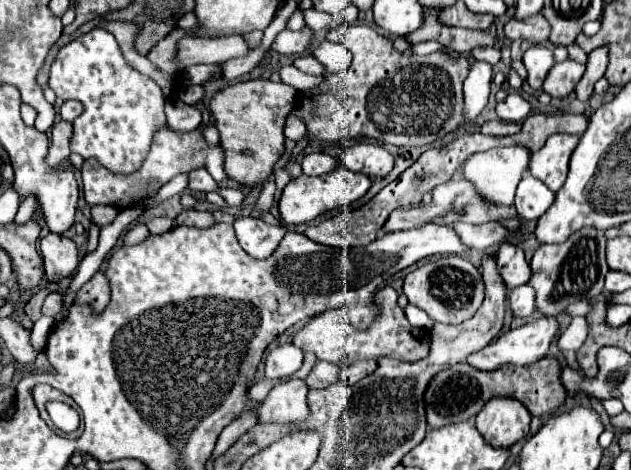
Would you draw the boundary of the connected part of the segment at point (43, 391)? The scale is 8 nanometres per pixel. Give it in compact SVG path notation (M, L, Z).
M36 385L36 387L32 389L32 397L34 397L34 401L36 401L36 407L38 407L42 419L48 423L48 427L54 429L54 431L58 431L58 435L64 435L64 437L66 437L66 433L60 431L60 429L50 421L50 415L48 415L48 411L46 411L46 403L48 403L48 401L68 403L70 397L66 397L64 393L60 393L58 389L54 389L54 387L50 387L50 385Z

